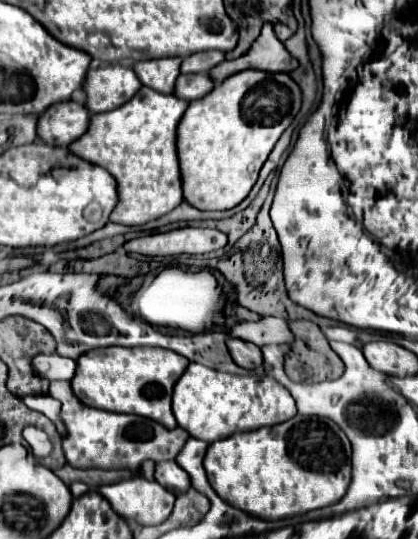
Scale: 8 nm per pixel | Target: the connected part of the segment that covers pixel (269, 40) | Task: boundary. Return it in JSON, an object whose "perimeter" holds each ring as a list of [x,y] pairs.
{"perimeter":[[[265,24],[261,30],[261,36],[253,42],[247,54],[243,54],[237,60],[223,60],[219,66],[215,66],[209,76],[221,84],[225,78],[231,74],[237,74],[247,68],[257,68],[257,70],[267,70],[267,72],[293,72],[299,66],[291,54],[287,54],[287,48],[283,42],[279,42],[275,30]]]}

